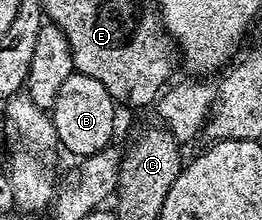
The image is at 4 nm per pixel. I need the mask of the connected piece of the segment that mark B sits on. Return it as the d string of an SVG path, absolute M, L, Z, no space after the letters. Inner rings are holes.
M73 74L63 81L59 97L55 97L51 108L51 118L55 125L58 144L66 147L76 157L98 155L113 140L113 107L115 100L109 96L107 89L95 81L95 77Z

